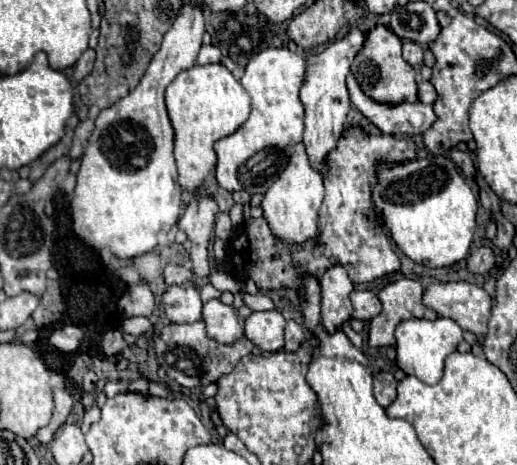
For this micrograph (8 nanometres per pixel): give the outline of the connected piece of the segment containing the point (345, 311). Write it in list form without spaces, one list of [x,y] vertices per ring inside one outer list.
[[[342,265],[330,267],[322,279],[322,325],[332,333],[352,317],[350,293],[354,289],[346,269]]]

